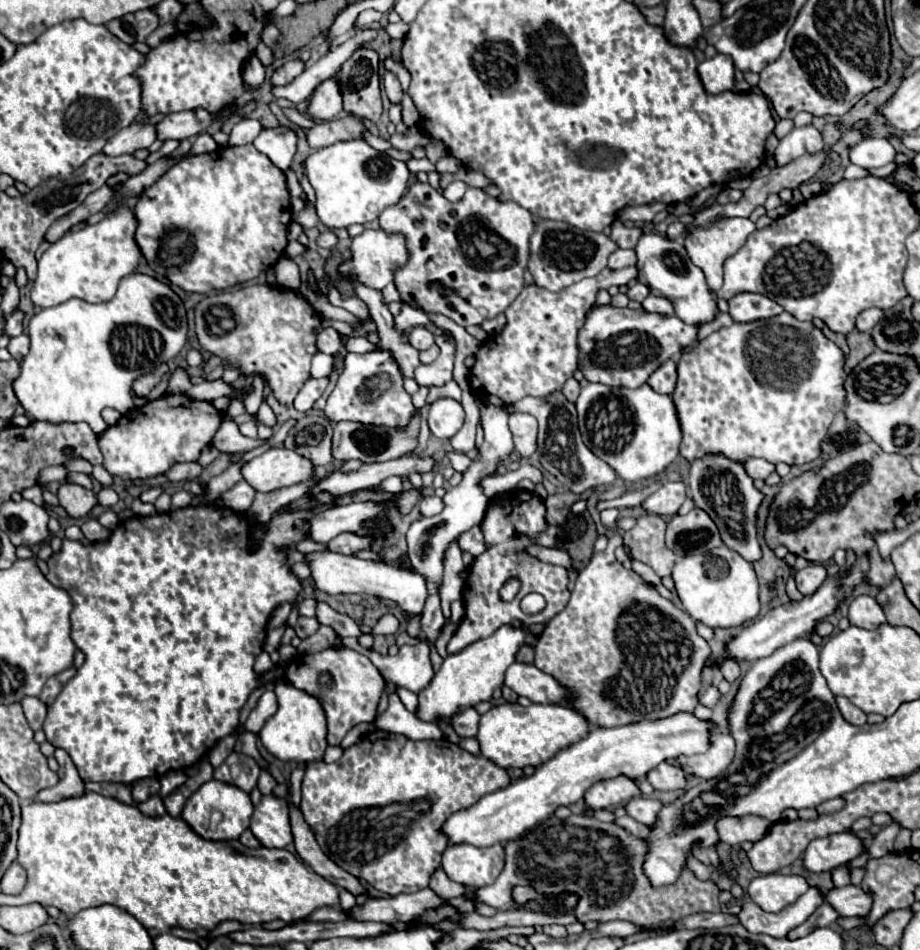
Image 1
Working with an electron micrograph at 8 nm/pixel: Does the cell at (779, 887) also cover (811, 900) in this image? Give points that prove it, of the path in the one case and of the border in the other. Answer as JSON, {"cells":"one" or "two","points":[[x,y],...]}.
{"cells":"two","points":[[748,899],[755,902],[765,912],[775,913],[780,912],[785,906],[793,904],[810,887]]}

